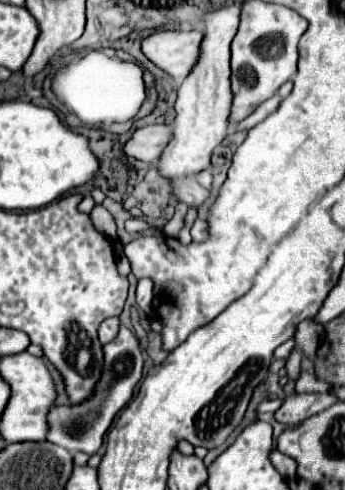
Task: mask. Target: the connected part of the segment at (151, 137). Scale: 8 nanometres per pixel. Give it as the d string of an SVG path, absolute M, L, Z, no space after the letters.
M165 124L137 128L131 134L131 138L123 144L123 152L129 158L151 164L161 156L165 144L169 142L169 136L171 136L171 128Z

